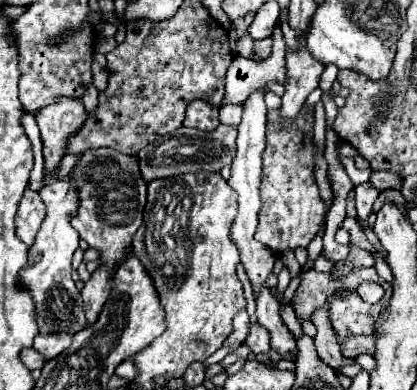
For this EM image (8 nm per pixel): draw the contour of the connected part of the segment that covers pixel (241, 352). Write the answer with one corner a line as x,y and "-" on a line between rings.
241,343
241,345
231,353
231,355
227,355
227,357
223,359
223,367
229,367
231,363
235,363
235,361
239,361
239,359
245,359
249,353
251,353
249,347
247,347
245,343

